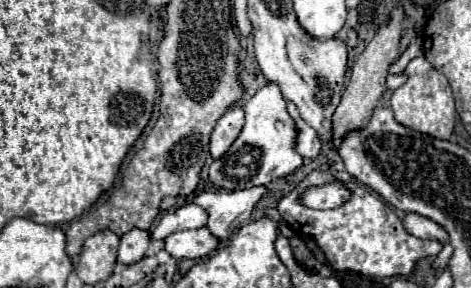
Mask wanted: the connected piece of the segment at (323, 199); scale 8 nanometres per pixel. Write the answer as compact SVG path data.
M337 183L311 187L301 195L301 203L313 209L333 209L349 199L349 191Z

